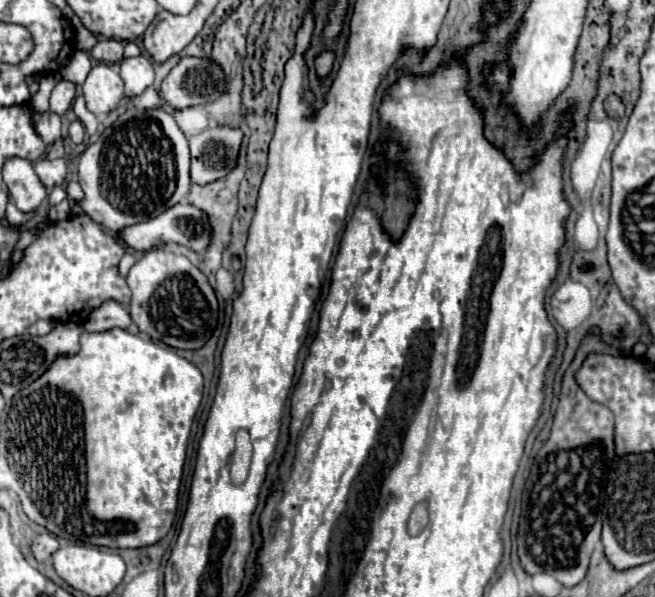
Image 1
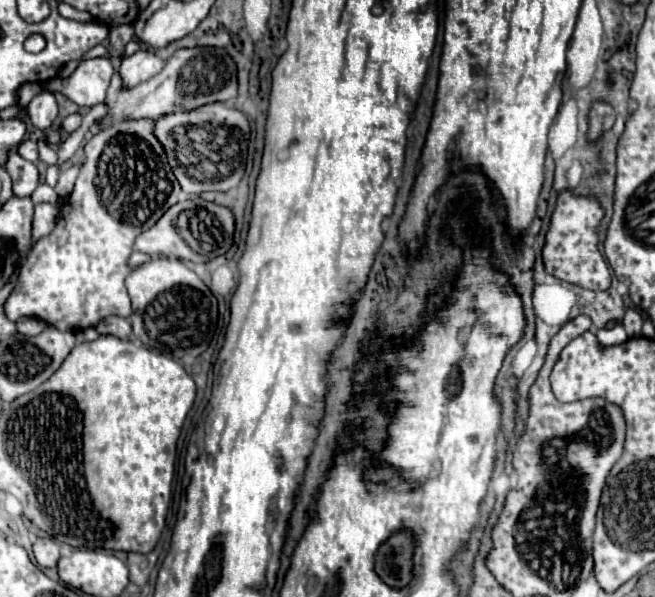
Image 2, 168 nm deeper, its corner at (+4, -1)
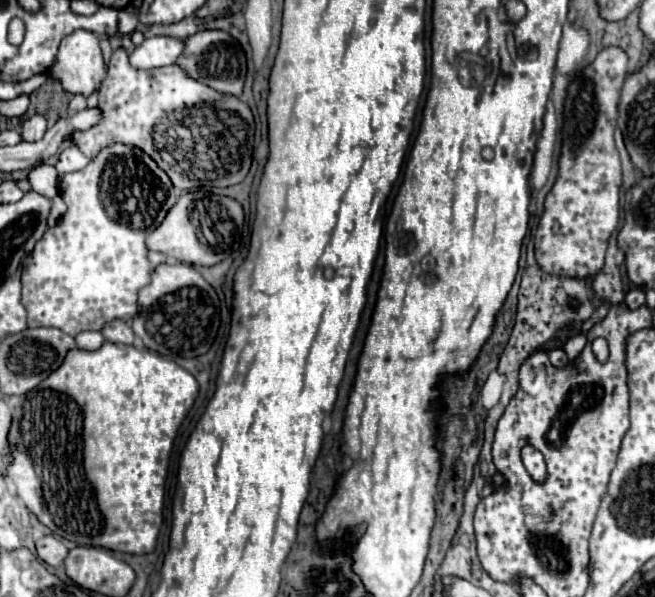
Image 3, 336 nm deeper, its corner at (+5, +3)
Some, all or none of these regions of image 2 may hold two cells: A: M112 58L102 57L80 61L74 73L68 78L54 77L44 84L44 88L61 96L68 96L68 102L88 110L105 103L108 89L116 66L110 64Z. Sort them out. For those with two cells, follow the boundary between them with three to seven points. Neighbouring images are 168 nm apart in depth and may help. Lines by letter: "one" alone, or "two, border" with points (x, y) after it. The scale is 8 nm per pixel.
A: one

